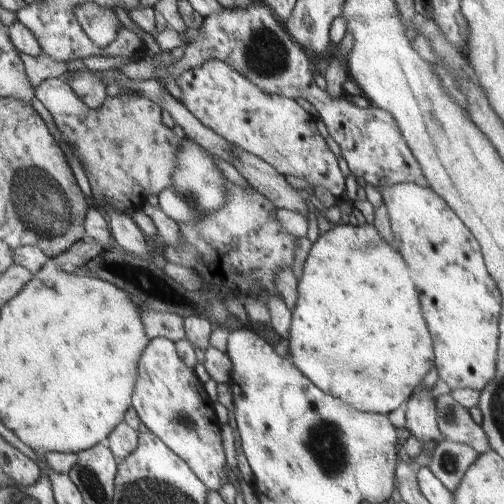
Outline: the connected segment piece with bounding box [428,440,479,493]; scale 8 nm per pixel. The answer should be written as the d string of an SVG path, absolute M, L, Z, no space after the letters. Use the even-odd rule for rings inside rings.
M443 440L433 450L428 468L451 493L457 489L465 470L478 458L477 452L462 443Z

